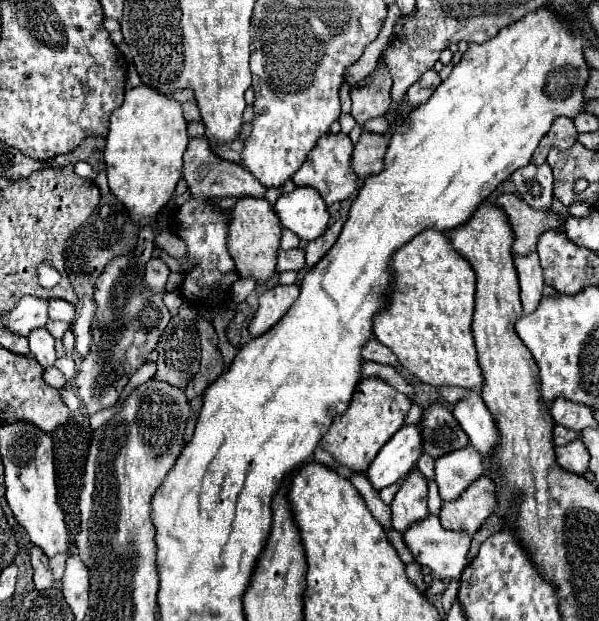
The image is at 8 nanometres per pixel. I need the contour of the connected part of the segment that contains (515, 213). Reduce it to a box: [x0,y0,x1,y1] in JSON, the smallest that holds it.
[492,194,564,254]

